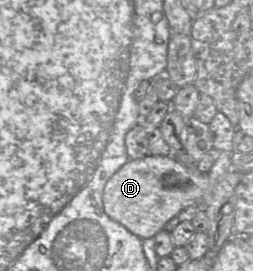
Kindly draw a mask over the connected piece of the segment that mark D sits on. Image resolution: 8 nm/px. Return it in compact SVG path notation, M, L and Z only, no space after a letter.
M213 148L209 153L214 163L208 173L185 167L173 156L149 154L140 159L129 159L104 187L102 200L105 213L142 240L155 237L183 208L192 204L204 206L210 187L232 169L232 153Z

